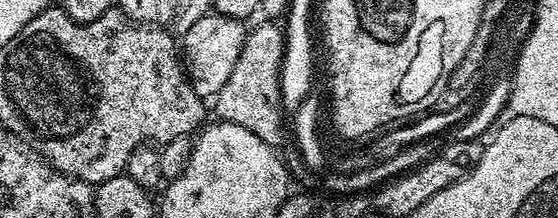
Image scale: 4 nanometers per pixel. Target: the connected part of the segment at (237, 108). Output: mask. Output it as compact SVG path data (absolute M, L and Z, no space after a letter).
M263 21L244 36L244 44L233 72L221 91L215 96L214 104L221 120L225 123L242 125L250 129L254 137L276 145L280 139L280 67L283 65L285 32L276 21Z

